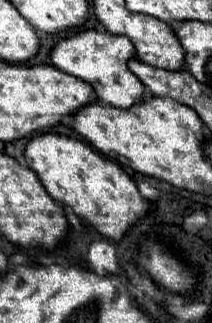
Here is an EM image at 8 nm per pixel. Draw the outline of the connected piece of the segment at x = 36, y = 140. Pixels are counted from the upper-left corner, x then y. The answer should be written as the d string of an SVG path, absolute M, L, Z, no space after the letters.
M55 133L37 135L29 141L25 159L55 201L71 207L75 215L89 221L107 239L121 241L127 229L149 213L151 203L139 193L129 173L79 139Z

